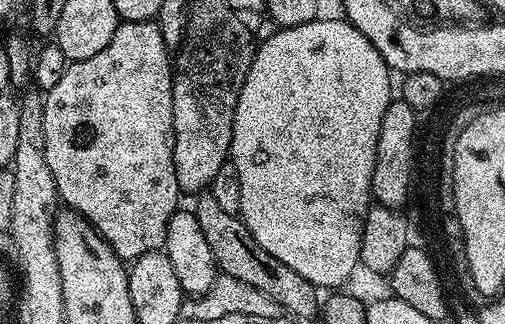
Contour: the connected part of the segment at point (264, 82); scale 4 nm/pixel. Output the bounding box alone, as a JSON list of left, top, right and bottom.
[230,16,394,288]

